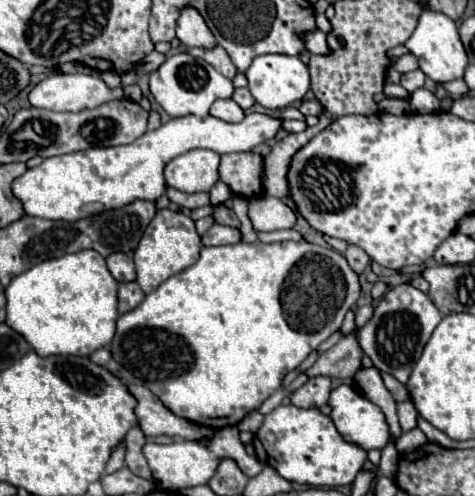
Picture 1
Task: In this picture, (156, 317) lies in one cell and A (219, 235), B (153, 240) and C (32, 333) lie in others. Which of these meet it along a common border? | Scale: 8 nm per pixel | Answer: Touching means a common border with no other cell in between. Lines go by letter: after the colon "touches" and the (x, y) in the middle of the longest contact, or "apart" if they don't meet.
A: touches (222, 244)
B: touches (177, 272)
C: touches (115, 331)

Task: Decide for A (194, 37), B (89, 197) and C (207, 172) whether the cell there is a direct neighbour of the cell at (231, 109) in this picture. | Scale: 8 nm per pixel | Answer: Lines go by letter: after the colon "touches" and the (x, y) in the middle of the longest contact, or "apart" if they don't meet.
A: apart
B: touches (225, 120)
C: apart

